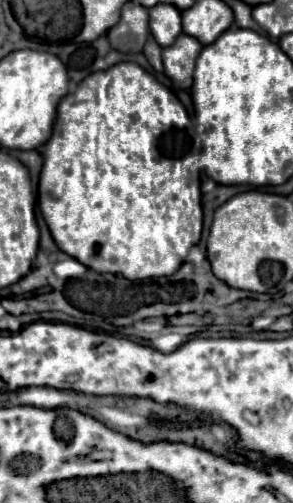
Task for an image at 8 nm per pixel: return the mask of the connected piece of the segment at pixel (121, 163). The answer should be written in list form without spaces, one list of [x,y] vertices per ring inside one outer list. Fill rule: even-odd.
[[[117,63],[107,71],[97,71],[97,73],[91,73],[89,77],[85,77],[79,83],[75,93],[61,99],[61,103],[57,107],[57,121],[55,121],[53,135],[47,143],[39,147],[38,151],[43,158],[37,188],[41,215],[51,231],[57,247],[61,247],[61,251],[67,253],[69,257],[81,261],[85,267],[95,269],[99,273],[117,273],[132,281],[149,279],[149,277],[167,277],[167,275],[173,275],[177,271],[177,267],[181,267],[189,249],[200,241],[203,210],[201,189],[199,189],[199,155],[197,155],[197,153],[201,153],[199,137],[191,129],[187,111],[181,105],[181,101],[137,63]]]

